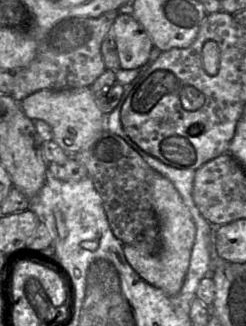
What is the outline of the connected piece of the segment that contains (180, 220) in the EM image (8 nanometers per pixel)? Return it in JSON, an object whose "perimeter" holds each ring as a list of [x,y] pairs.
{"perimeter":[[[157,171],[152,184],[152,204],[159,221],[160,252],[157,255],[142,255],[133,246],[124,245],[124,254],[130,266],[144,281],[162,290],[169,297],[174,297],[180,293],[189,268],[196,226],[179,192]]]}

